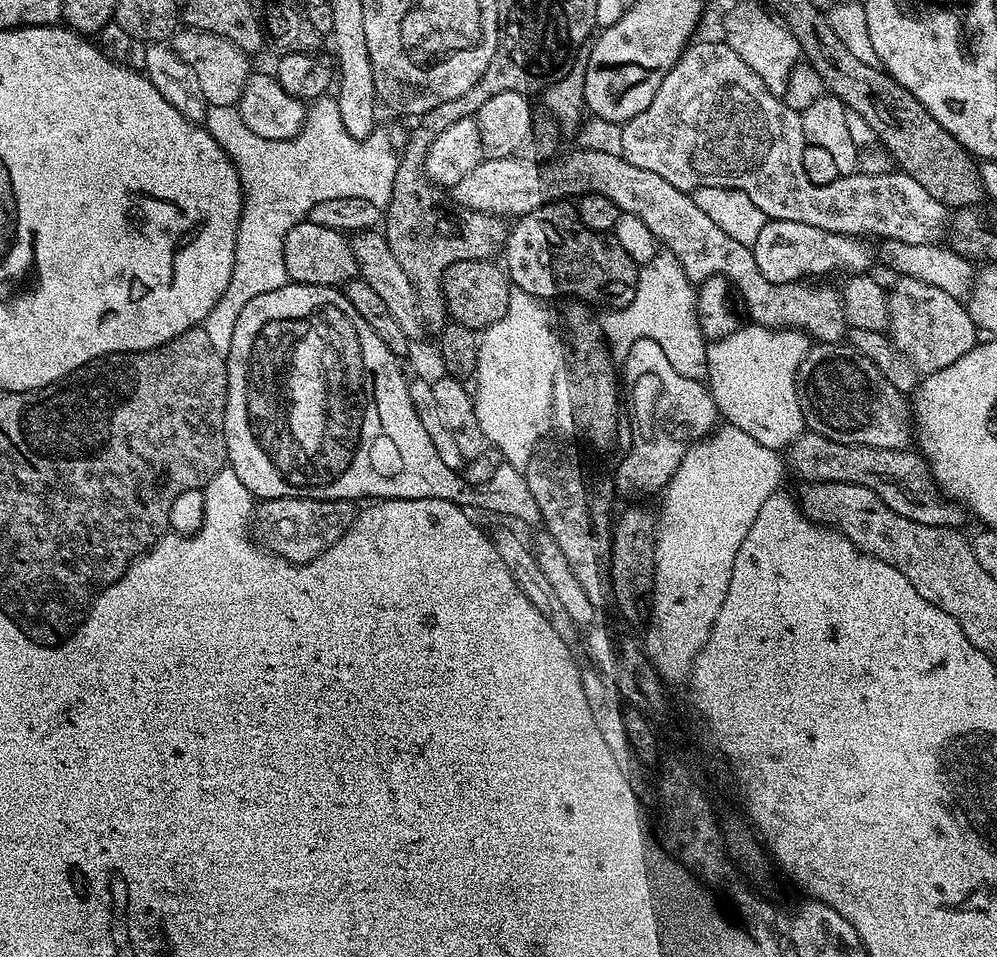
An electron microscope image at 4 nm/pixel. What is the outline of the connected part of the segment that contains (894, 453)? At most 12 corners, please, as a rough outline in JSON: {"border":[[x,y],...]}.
{"border":[[808,430],[786,460],[810,484],[866,486],[894,514],[963,529],[912,450],[834,442]]}

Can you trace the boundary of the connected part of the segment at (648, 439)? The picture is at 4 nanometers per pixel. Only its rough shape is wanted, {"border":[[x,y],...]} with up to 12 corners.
{"border":[[638,338],[622,358],[620,492],[668,487],[717,427],[704,380]]}

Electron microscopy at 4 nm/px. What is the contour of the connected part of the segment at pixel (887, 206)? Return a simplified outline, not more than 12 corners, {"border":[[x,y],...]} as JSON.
{"border":[[723,39],[689,43],[625,160],[769,220],[921,246],[949,209],[905,172],[802,166],[801,113]]}

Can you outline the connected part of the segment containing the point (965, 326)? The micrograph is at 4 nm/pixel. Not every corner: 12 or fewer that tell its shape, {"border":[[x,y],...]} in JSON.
{"border":[[914,277],[888,292],[890,335],[920,374],[978,342],[965,301]]}

